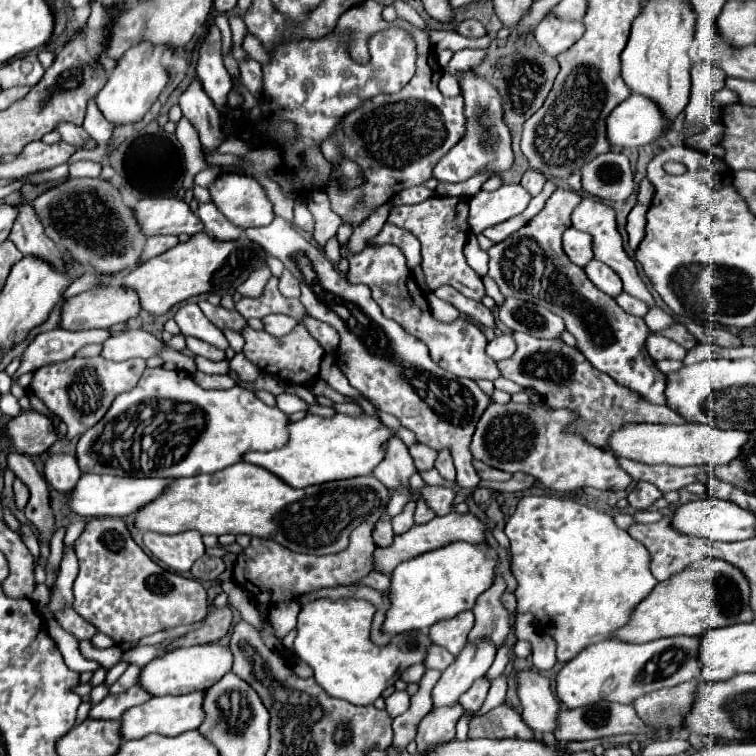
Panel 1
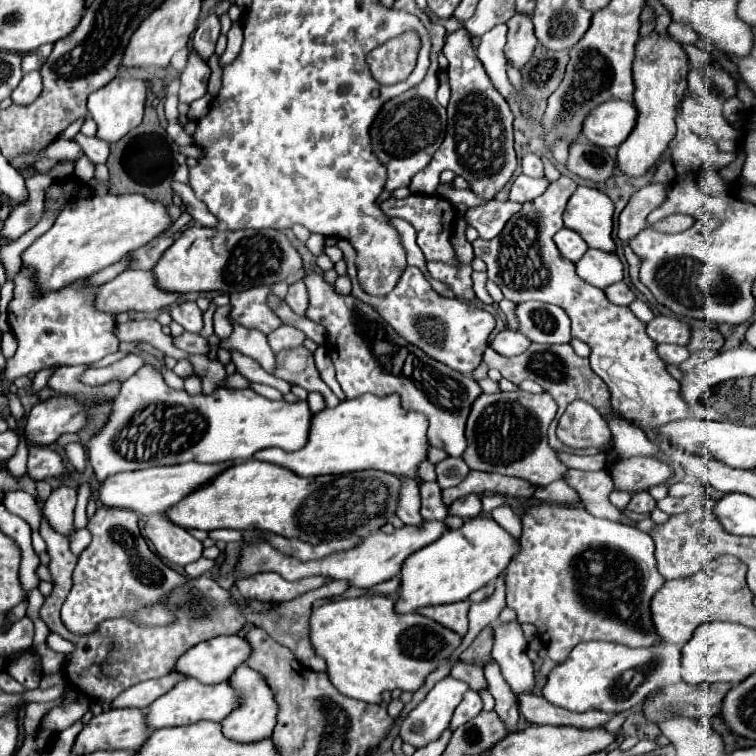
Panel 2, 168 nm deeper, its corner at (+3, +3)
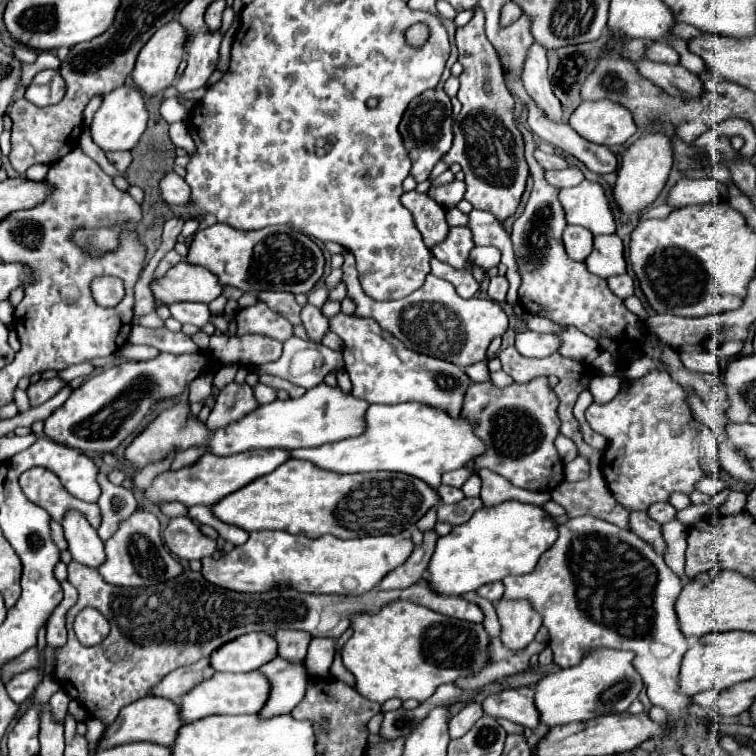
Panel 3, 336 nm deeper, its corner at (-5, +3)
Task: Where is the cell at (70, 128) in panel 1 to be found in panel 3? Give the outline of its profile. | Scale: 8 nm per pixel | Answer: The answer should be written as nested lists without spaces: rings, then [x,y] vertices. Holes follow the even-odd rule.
[[[118,151],[118,153],[106,153],[106,157],[108,157],[108,161],[120,171],[120,173],[124,173],[126,171],[126,167],[130,165],[130,153],[128,151]]]

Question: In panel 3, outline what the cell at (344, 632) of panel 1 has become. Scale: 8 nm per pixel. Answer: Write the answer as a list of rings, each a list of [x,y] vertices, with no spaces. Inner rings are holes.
[[[392,601],[378,613],[350,617],[352,637],[342,647],[344,667],[356,679],[356,691],[370,701],[384,703],[392,697],[424,703],[442,683],[478,673],[488,663],[488,633],[478,623],[444,617],[410,601]]]

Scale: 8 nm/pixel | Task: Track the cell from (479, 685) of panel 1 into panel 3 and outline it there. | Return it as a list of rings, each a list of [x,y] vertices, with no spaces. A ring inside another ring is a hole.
[[[478,701],[466,703],[452,719],[450,719],[450,737],[458,739],[470,731],[470,727],[482,717],[482,705]]]

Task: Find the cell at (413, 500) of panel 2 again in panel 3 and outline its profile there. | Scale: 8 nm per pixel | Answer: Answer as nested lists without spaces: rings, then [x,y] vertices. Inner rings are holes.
[[[434,529],[424,531],[422,545],[414,549],[414,553],[406,561],[406,565],[400,565],[392,573],[388,573],[382,579],[382,583],[378,585],[378,589],[400,589],[400,587],[420,583],[424,579],[424,575],[426,575],[426,567],[428,567],[428,561],[430,561],[432,553],[434,553],[434,545],[436,545],[438,539],[440,539],[440,535]]]

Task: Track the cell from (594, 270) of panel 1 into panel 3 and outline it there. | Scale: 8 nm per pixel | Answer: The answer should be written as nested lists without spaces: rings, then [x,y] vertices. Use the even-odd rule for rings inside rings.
[[[598,235],[598,237],[594,237],[594,249],[586,257],[586,265],[588,265],[590,273],[594,273],[602,279],[626,273],[622,239],[618,235]]]

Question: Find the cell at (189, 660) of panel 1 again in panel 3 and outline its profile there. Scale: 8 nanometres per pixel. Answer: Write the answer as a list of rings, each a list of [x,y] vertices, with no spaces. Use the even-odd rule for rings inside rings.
[[[246,633],[210,655],[210,667],[224,673],[248,673],[276,657],[276,641],[266,633]]]

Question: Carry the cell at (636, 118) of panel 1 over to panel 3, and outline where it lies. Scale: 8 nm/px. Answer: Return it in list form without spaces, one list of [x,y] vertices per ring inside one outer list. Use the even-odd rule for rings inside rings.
[[[608,99],[582,101],[570,117],[570,127],[580,137],[606,147],[624,145],[636,133],[632,113]]]

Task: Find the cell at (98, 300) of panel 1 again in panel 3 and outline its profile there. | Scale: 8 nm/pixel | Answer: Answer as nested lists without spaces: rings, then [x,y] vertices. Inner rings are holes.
[[[186,261],[174,265],[170,273],[166,273],[166,277],[152,279],[150,289],[154,299],[162,301],[164,305],[182,301],[210,303],[222,293],[222,285],[218,283],[216,275],[212,275],[204,267],[194,267]]]

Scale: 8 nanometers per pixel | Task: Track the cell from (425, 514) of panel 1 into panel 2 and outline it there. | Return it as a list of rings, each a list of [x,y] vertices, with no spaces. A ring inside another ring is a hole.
[[[436,481],[432,483],[422,483],[420,487],[420,497],[422,497],[422,517],[424,519],[438,519],[442,521],[446,513],[446,505],[442,501],[442,489]]]

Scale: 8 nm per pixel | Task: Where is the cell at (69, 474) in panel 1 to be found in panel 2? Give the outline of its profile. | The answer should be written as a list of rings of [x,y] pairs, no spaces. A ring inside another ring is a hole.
[[[60,485],[52,491],[48,497],[50,501],[44,503],[44,515],[50,521],[50,527],[64,535],[72,537],[76,533],[74,529],[74,507],[76,507],[76,491],[68,485]]]

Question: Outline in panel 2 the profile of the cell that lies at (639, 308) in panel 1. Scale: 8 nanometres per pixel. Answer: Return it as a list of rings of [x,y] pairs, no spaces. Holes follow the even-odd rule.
[[[618,281],[618,283],[610,285],[604,293],[614,305],[630,305],[636,299],[636,295],[628,289],[628,285],[624,281]]]

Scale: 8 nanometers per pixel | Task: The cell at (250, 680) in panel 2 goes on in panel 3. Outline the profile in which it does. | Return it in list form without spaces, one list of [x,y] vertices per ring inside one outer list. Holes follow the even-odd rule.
[[[276,657],[258,671],[264,673],[270,683],[270,697],[258,713],[260,717],[270,719],[274,715],[290,713],[302,701],[308,685],[308,671],[304,665],[292,665]]]

